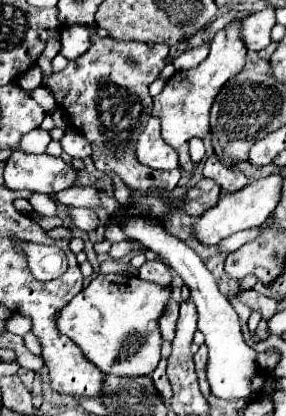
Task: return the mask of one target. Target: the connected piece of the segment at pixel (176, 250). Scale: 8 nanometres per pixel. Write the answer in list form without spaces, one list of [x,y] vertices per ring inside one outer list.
[[[136,215],[136,217],[130,217],[128,221],[124,221],[124,225],[120,225],[120,227],[128,237],[132,237],[132,239],[144,243],[144,247],[152,249],[188,285],[190,295],[192,295],[192,299],[196,303],[196,309],[198,309],[198,329],[204,333],[204,337],[206,337],[204,343],[208,345],[208,381],[210,381],[212,393],[216,397],[222,397],[222,399],[248,397],[250,377],[252,377],[250,373],[258,369],[256,351],[244,343],[244,337],[242,337],[242,331],[240,331],[240,325],[238,325],[236,309],[218,291],[218,285],[216,285],[212,273],[206,269],[206,265],[202,263],[198,253],[192,251],[178,237],[168,233],[168,229],[156,219]]]

